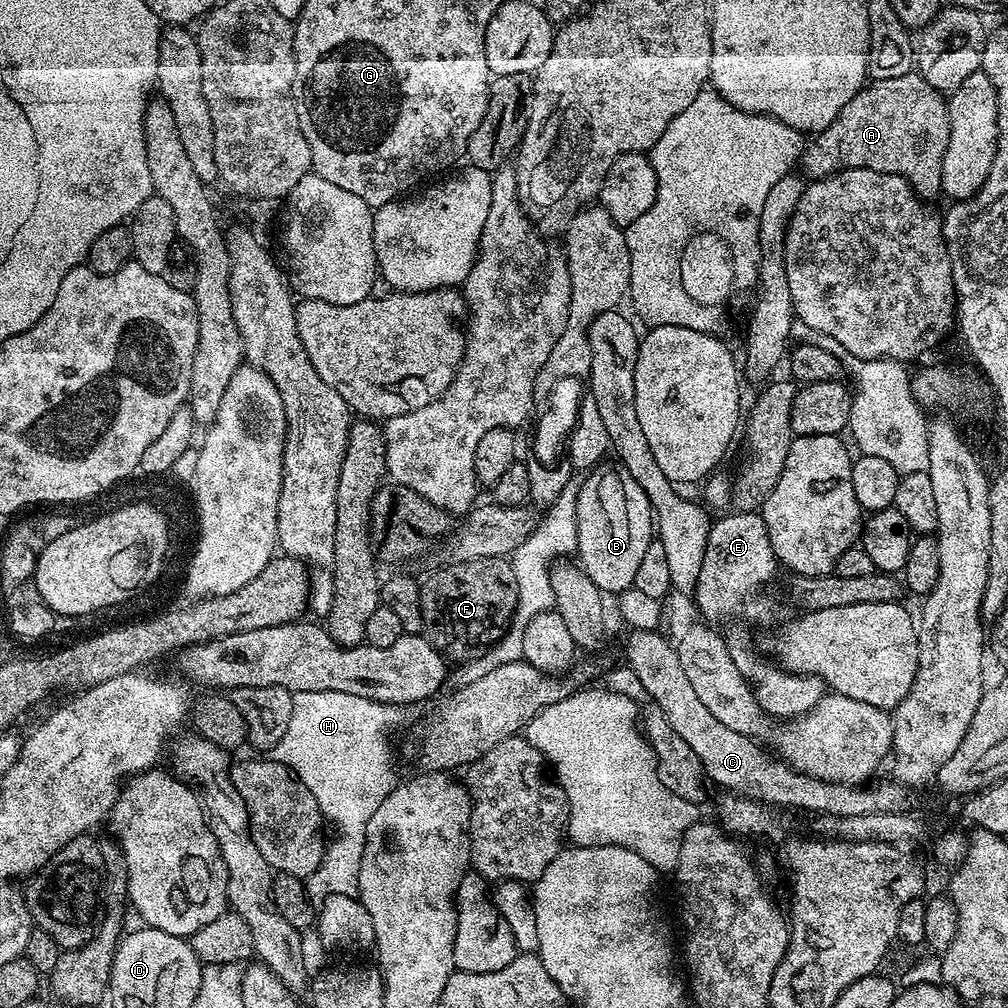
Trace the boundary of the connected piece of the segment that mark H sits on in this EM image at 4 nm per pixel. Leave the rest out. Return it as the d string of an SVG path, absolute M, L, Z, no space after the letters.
M334 690L297 692L293 695L292 701L294 702L294 714L290 714L290 726L286 726L286 734L282 734L282 742L278 742L278 746L274 746L270 750L271 759L282 762L287 768L292 769L294 775L304 783L306 790L310 790L310 794L314 794L314 802L318 802L320 813L324 815L325 821L327 821L331 827L332 824L336 827L336 840L329 839L327 841L324 857L318 866L318 870L314 870L314 874L307 877L306 887L308 895L312 898L323 898L330 894L352 894L356 892L358 870L362 862L366 822L370 822L370 814L374 814L374 810L378 810L378 806L382 806L384 799L396 788L398 783L398 777L396 777L396 760L392 757L392 744L388 741L388 735L395 730L396 724L403 722L404 716L400 713L403 711L395 704L383 704L382 702L374 702L370 698L358 698L358 694L338 694Z

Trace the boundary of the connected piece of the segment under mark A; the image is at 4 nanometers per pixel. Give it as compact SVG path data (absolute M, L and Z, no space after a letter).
M913 70L901 77L872 80L865 83L846 106L821 132L815 133L805 143L804 153L798 161L798 168L809 181L820 180L823 176L833 176L835 172L851 168L878 170L882 174L898 174L906 178L917 196L925 202L932 202L941 195L942 158L946 158L946 146L950 142L950 114L945 93L934 90L926 78Z

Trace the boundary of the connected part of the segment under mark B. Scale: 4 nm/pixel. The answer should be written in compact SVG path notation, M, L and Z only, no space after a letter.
M601 462L584 476L577 498L579 567L604 594L619 594L632 587L634 574L654 538L654 513L642 486L619 462Z

